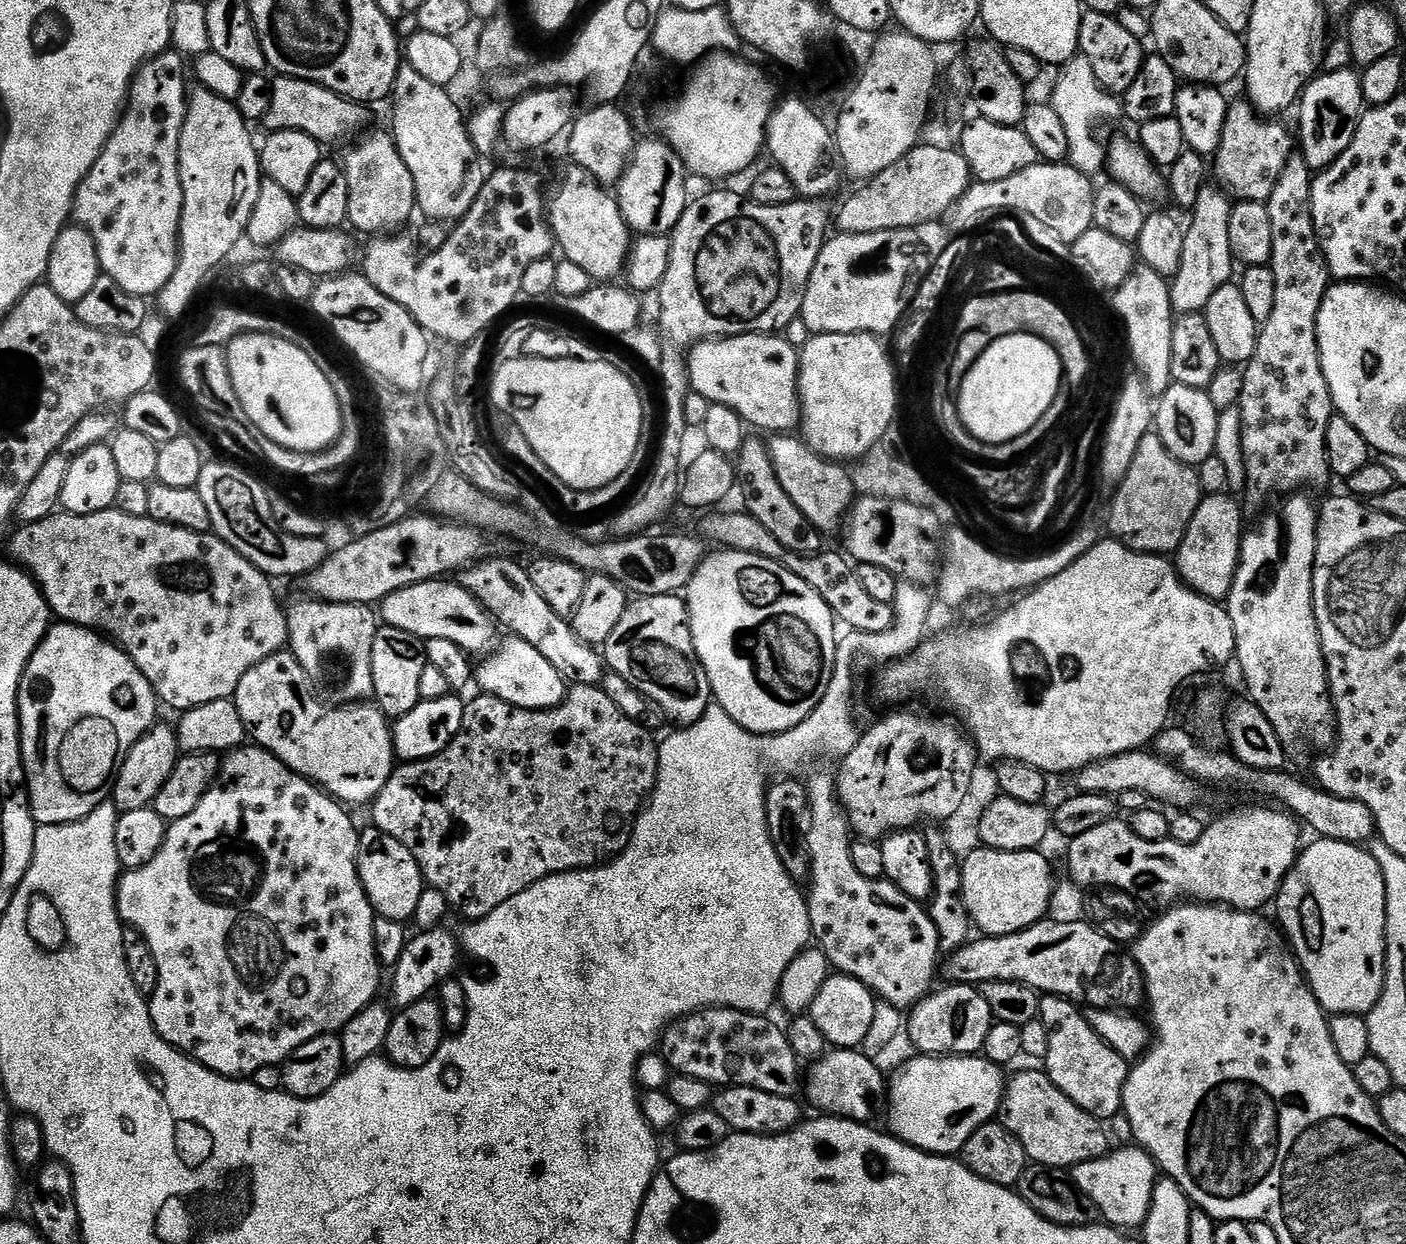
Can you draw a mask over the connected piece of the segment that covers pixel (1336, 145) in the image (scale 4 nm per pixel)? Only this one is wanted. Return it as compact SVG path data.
M1341 66L1335 72L1317 75L1304 85L1303 93L1298 101L1299 108L1299 155L1303 156L1312 170L1332 167L1333 162L1346 150L1346 146L1350 146L1356 133L1356 124L1366 108L1360 85L1360 72L1348 66Z

